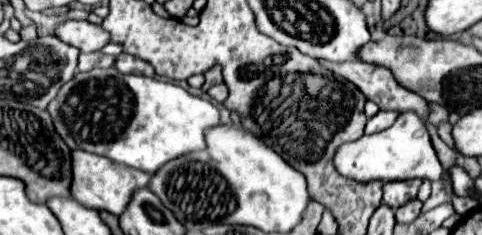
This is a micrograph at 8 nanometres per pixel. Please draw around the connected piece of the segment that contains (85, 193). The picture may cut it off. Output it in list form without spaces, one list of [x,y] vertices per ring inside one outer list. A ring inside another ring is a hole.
[[[72,151],[72,197],[82,203],[84,207],[90,209],[106,209],[114,215],[122,215],[124,207],[128,207],[132,195],[140,189],[140,187],[148,187],[152,175],[132,169],[132,167],[122,167],[122,165],[114,165],[112,161],[108,161],[106,157],[88,153],[88,151]]]

